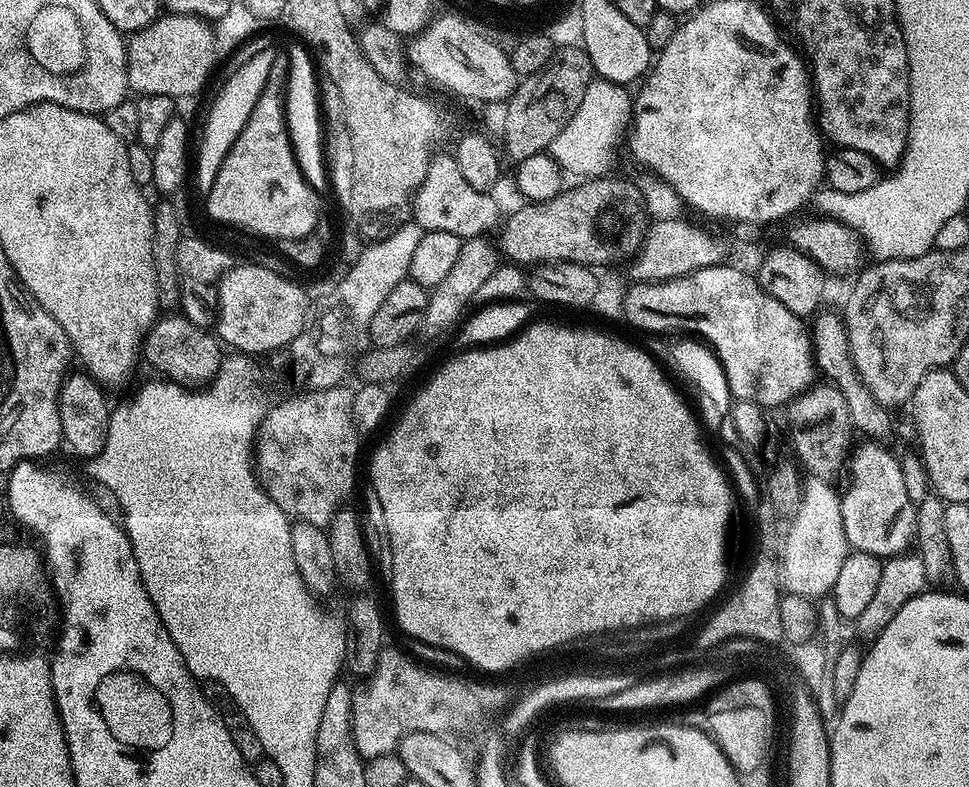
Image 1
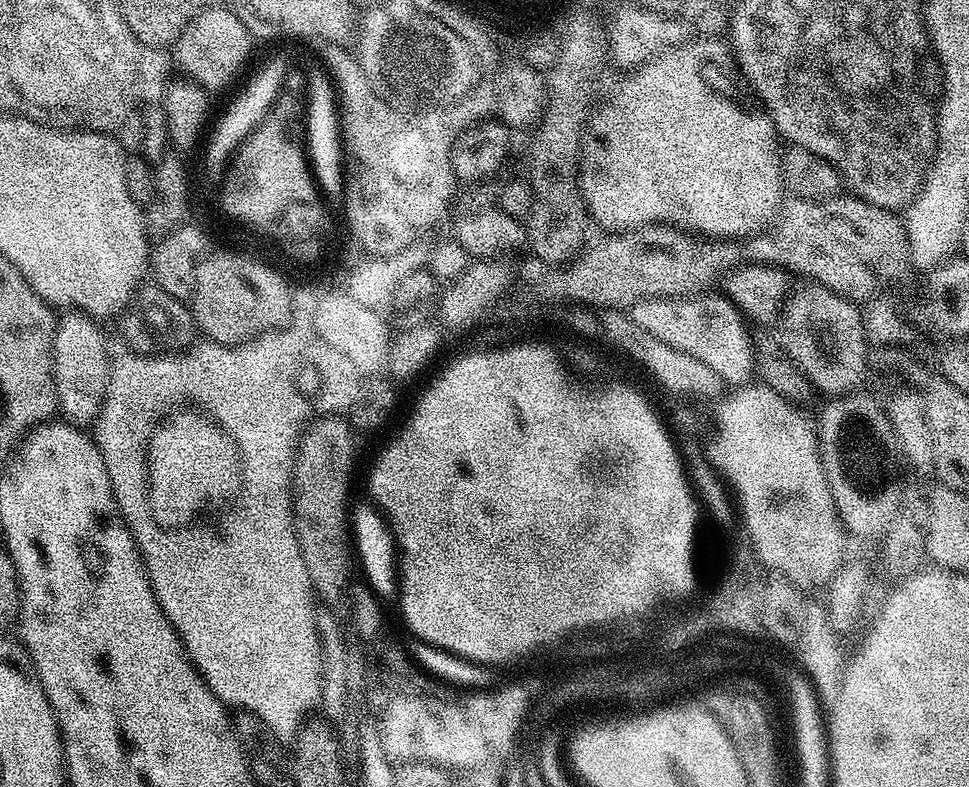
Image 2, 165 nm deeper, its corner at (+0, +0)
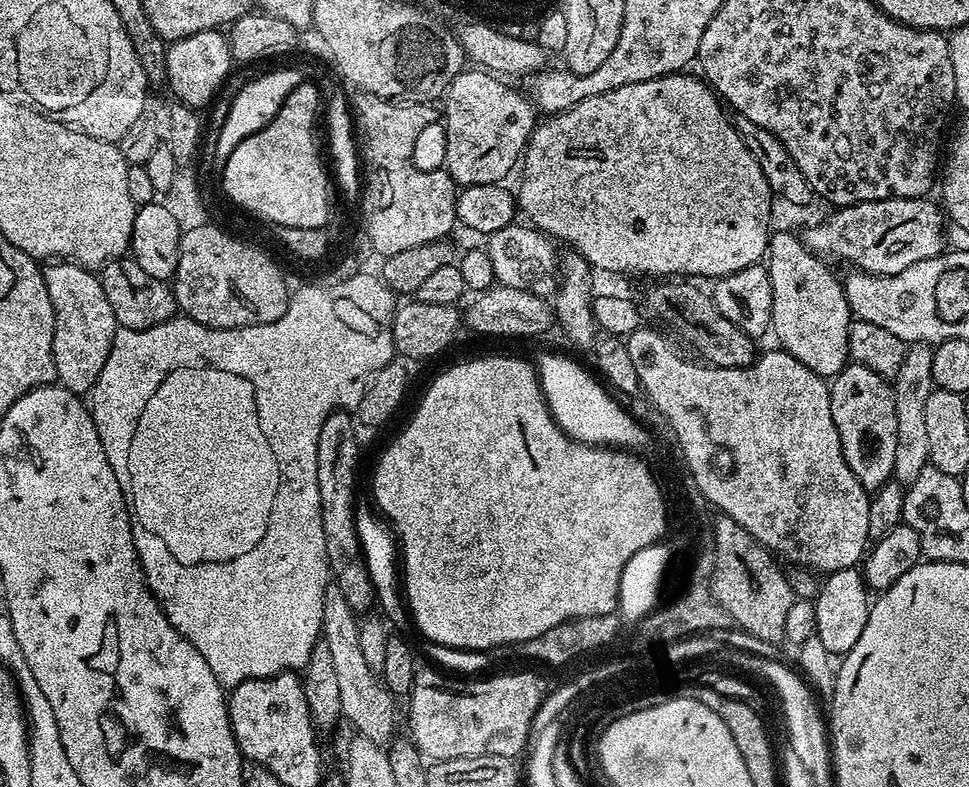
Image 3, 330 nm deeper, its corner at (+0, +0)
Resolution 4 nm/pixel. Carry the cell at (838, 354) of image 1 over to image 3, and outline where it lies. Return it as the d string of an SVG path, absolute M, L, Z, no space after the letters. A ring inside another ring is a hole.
M773 231L769 235L766 267L774 294L771 335L776 335L776 340L780 343L777 345L782 346L783 351L790 353L798 362L802 362L802 366L806 366L814 374L831 378L837 376L845 364L849 363L848 335L854 317L841 277L836 277L824 264L827 263L815 252L811 252L797 233L795 236L792 232Z

